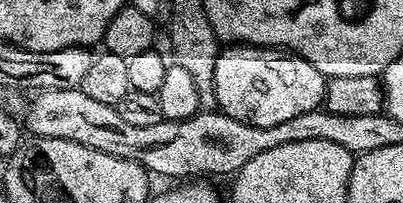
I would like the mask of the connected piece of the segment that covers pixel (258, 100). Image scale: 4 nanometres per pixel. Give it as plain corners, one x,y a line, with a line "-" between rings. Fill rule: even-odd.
232,45
221,50
217,57
217,65
214,66
215,106
223,114
234,117
234,121
242,121
246,125
273,127
282,121
290,121
290,117
302,117
302,113
321,110
327,87
328,79
325,75
314,69
314,65
310,65
310,61
306,61
301,55
257,49
252,45

